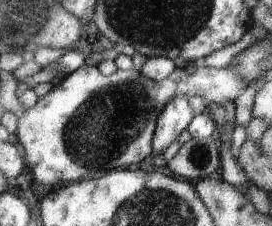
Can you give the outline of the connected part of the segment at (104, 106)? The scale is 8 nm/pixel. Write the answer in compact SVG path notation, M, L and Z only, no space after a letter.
M200 63L195 67L193 73L188 72L186 67L176 67L165 79L154 80L134 69L117 69L111 75L104 76L97 66L81 66L63 78L46 96L39 97L37 103L26 109L20 117L16 135L25 152L27 172L30 172L36 183L56 186L62 182L78 182L96 170L143 167L146 157L152 154L157 122L170 101L178 97L191 99L200 95L208 103L222 105L227 101L236 102L248 88L247 81L230 68L208 67Z

